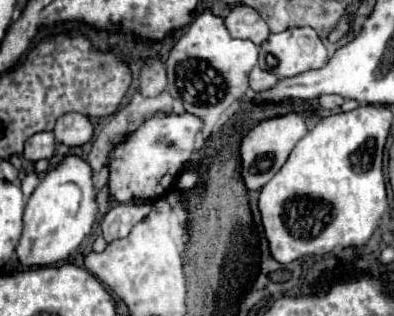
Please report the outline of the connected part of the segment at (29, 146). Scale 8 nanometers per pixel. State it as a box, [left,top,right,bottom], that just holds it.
[23,131,55,161]

